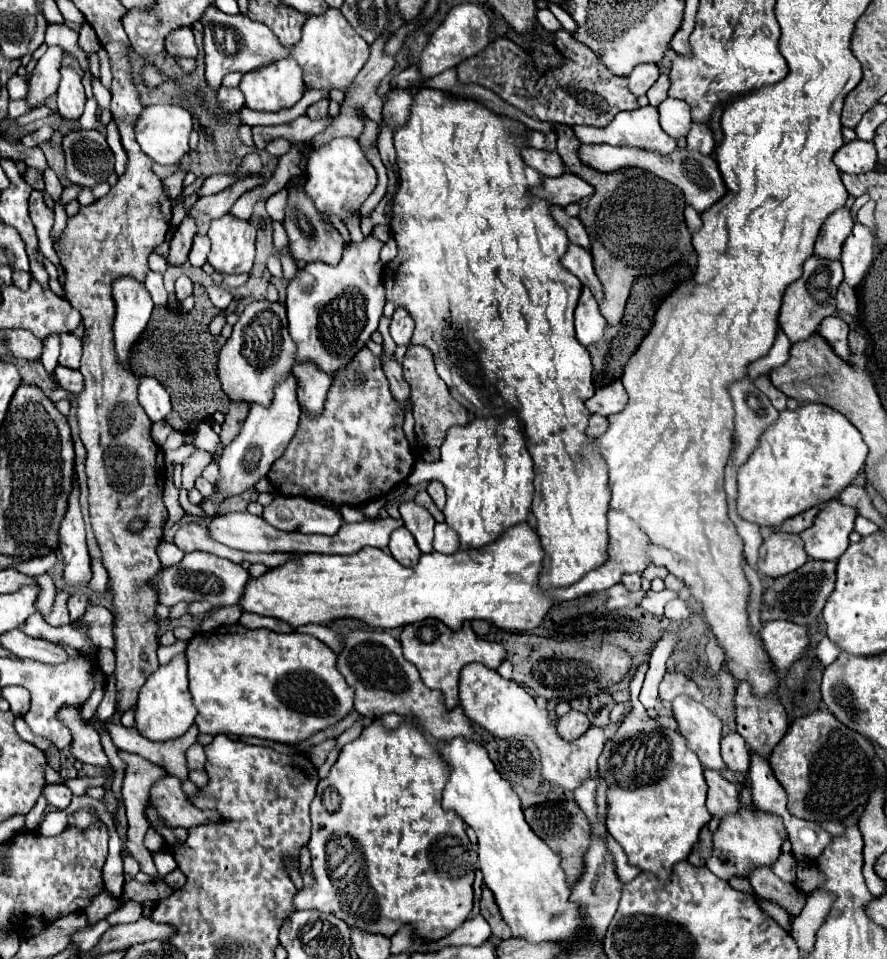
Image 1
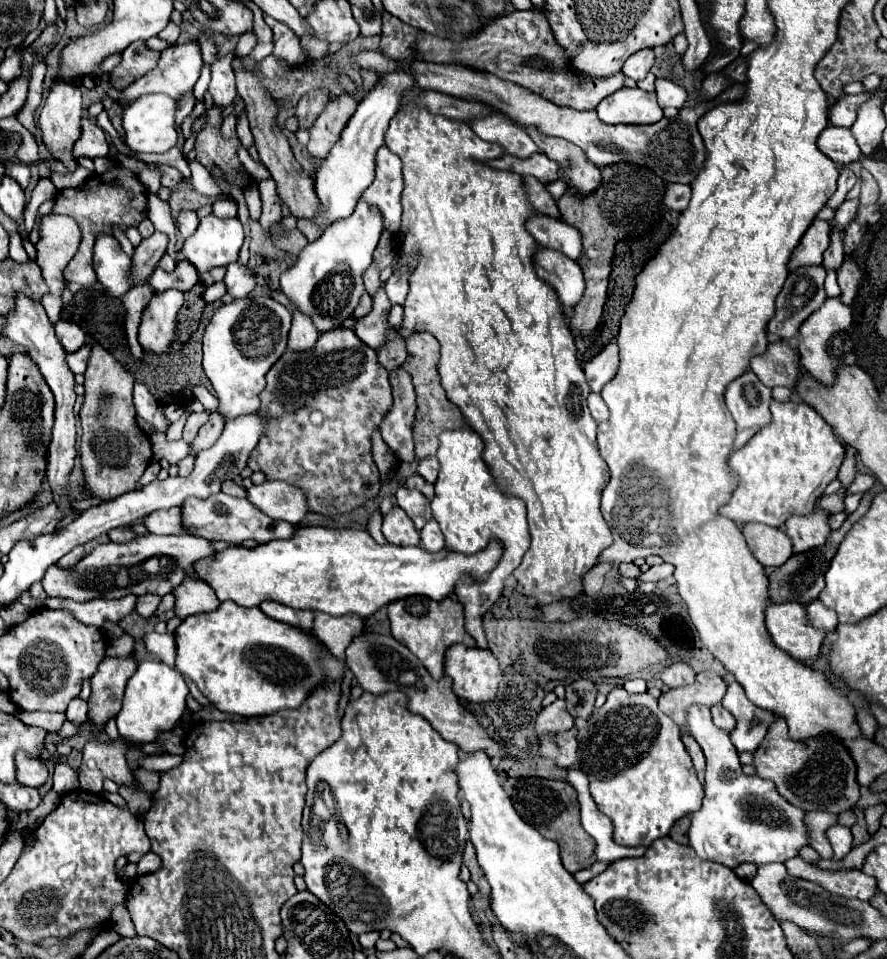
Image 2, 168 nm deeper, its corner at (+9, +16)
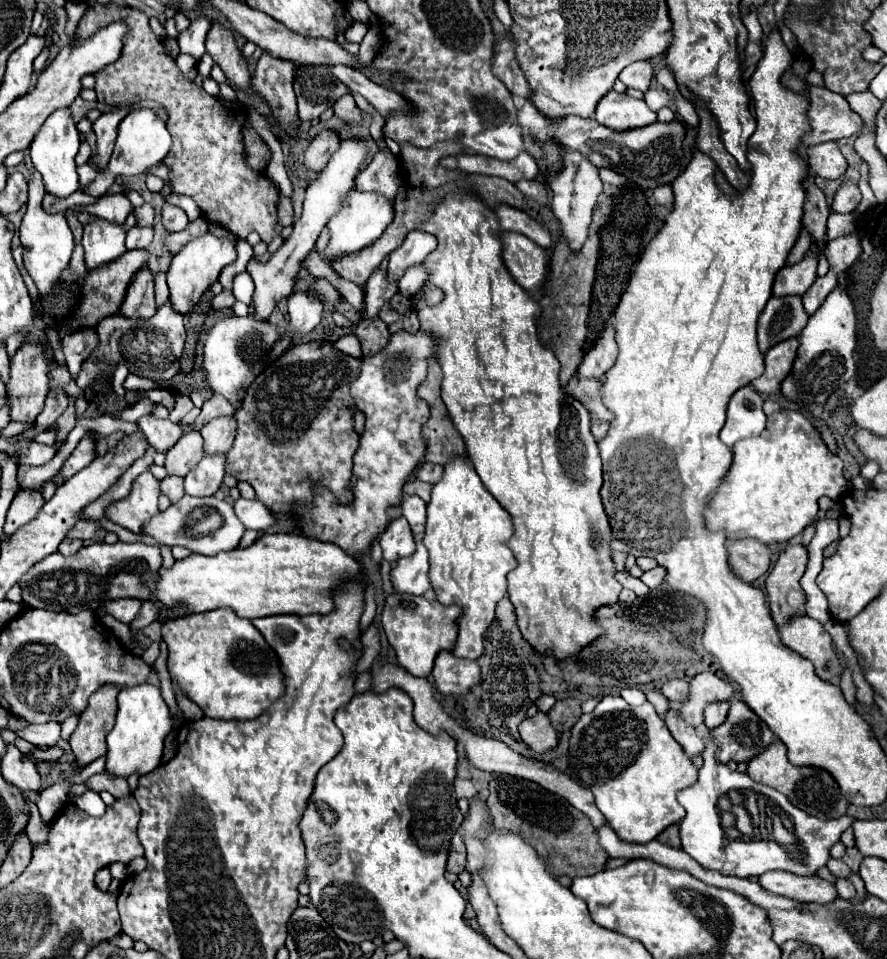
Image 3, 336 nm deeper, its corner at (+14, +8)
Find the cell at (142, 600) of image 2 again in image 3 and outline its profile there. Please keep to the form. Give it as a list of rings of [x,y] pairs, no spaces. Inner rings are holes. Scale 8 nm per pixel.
[[[120,598],[120,600],[104,602],[102,608],[104,608],[108,614],[112,614],[116,620],[120,620],[120,622],[124,622],[124,624],[130,624],[130,622],[136,618],[140,606],[142,606],[142,602],[136,600],[136,598]]]

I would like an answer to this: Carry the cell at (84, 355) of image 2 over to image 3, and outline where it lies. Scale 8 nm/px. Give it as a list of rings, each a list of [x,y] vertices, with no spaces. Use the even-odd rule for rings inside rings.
[[[166,300],[150,320],[112,314],[112,316],[106,316],[104,320],[100,320],[96,330],[100,330],[100,334],[98,334],[100,342],[98,342],[96,350],[92,352],[92,356],[82,364],[82,368],[76,376],[76,384],[80,388],[92,386],[92,382],[100,374],[100,370],[108,372],[108,368],[112,364],[118,364],[120,360],[128,362],[130,372],[136,372],[138,376],[146,376],[150,380],[170,380],[180,370],[178,360],[182,356],[186,332],[184,332],[184,324],[182,324],[182,314],[174,310],[170,300]],[[100,356],[102,356],[102,368],[100,368]]]

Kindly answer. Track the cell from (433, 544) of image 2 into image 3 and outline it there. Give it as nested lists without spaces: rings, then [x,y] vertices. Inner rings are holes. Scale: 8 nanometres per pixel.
[[[418,540],[416,552],[412,556],[400,558],[398,564],[392,568],[392,584],[400,592],[408,594],[424,594],[424,590],[430,586],[428,580],[428,570],[430,570],[430,560],[428,560],[428,550],[424,548],[424,542]]]

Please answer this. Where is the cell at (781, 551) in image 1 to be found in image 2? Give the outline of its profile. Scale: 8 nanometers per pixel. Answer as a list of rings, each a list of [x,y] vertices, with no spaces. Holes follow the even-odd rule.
[[[753,522],[753,524],[745,524],[741,532],[747,540],[747,546],[749,546],[751,554],[765,568],[767,566],[777,568],[777,566],[785,564],[785,560],[791,556],[791,550],[793,550],[791,540],[779,528]]]

